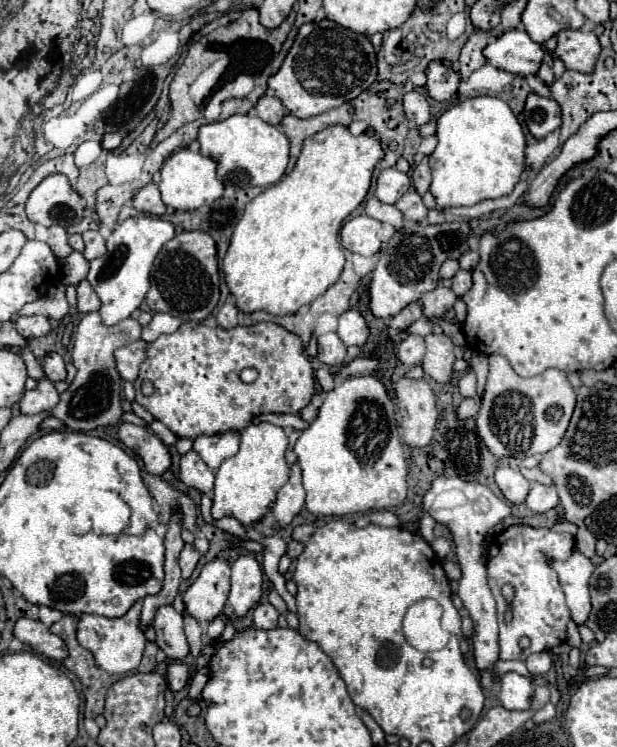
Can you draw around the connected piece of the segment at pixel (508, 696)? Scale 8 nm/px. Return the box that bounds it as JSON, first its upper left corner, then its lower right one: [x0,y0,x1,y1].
[500,672,534,710]

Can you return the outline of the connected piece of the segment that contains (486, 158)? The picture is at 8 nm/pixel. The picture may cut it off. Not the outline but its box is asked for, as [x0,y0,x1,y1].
[430,96,526,208]

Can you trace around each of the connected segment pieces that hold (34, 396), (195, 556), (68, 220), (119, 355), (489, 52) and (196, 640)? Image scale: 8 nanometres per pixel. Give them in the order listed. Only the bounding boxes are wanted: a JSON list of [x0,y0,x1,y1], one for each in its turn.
[[20,378,58,414],[180,544,200,580],[26,174,86,228],[114,340,146,382],[484,28,544,76],[184,618,204,658]]

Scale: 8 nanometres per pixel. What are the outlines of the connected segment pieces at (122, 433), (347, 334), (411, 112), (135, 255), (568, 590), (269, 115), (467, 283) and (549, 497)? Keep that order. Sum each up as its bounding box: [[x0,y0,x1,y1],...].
[[118,422,172,476],[336,310,370,346],[404,92,432,126],[88,216,176,326],[558,550,594,626],[254,96,286,126],[452,270,472,298],[526,484,560,514]]

